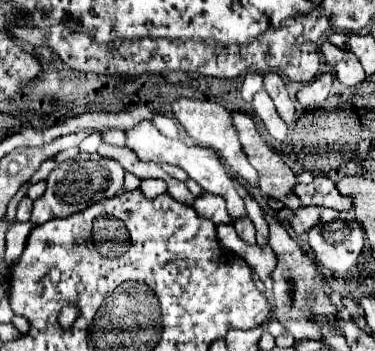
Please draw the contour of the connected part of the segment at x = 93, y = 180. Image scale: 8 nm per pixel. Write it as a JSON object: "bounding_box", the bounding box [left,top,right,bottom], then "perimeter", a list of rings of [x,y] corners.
{"bounding_box":[30,154,124,226],"perimeter":[[[78,154],[76,158],[62,162],[58,168],[54,168],[46,178],[46,182],[48,182],[46,192],[34,202],[34,210],[30,218],[32,226],[40,226],[52,218],[66,218],[74,212],[92,206],[94,202],[112,198],[122,190],[124,168],[110,158],[102,158],[96,154]]]}

